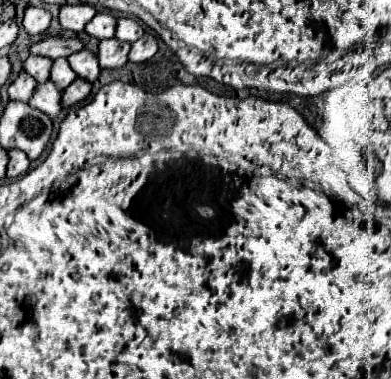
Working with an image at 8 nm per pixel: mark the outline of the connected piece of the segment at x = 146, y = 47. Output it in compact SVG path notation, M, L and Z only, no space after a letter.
M144 34L142 38L138 38L134 44L132 44L132 52L130 52L130 62L146 62L150 60L158 50L158 44L156 44L156 38L150 36L150 34Z

